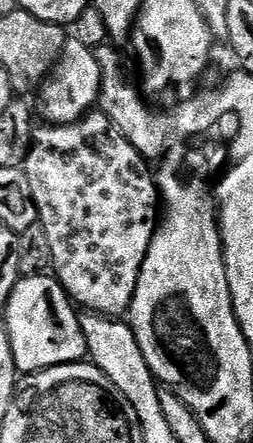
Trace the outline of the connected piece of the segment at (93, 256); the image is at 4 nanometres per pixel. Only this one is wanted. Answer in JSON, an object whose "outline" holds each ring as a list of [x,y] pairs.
{"outline":[[[90,112],[78,122],[54,126],[41,124],[33,131],[33,143],[29,146],[29,155],[24,164],[25,175],[31,184],[33,199],[39,207],[39,221],[46,229],[47,240],[50,242],[51,270],[61,287],[69,293],[69,297],[82,311],[106,316],[121,316],[126,313],[135,296],[135,288],[139,280],[139,272],[143,268],[143,260],[147,256],[147,248],[153,239],[153,232],[159,222],[159,186],[155,174],[149,171],[150,163],[138,152],[127,138],[115,126],[107,115],[102,112]]]}

